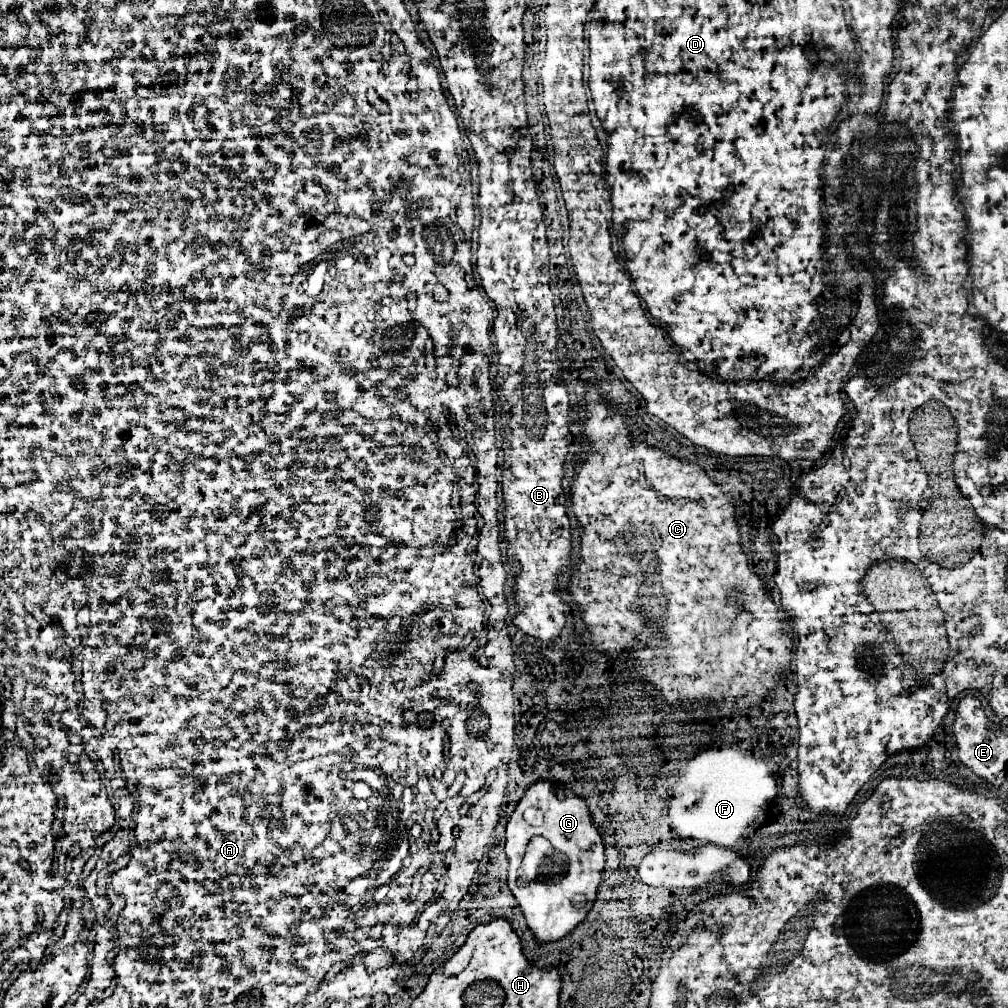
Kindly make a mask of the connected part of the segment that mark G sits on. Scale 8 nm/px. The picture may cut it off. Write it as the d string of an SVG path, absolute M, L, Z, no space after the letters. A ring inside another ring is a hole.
M549 780L533 784L517 804L511 820L507 822L505 852L509 858L507 884L513 896L517 898L519 908L535 940L539 944L547 944L571 934L593 908L597 888L601 882L601 872L605 866L603 842L591 822L585 800L575 794L569 794L567 788L559 788ZM559 792L567 792L567 794L559 794ZM535 836L547 838L557 852L567 856L567 864L561 864L559 872L523 874L521 864L527 852L527 844ZM561 872L563 872L563 882L561 886L555 886L561 880L559 876Z

